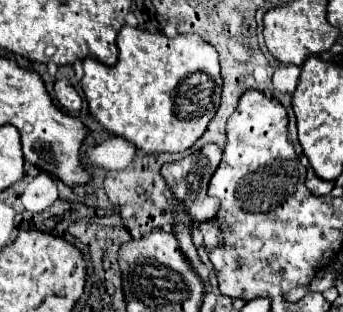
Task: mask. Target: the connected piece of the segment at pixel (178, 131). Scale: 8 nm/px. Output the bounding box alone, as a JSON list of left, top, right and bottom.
[80,24,222,152]

